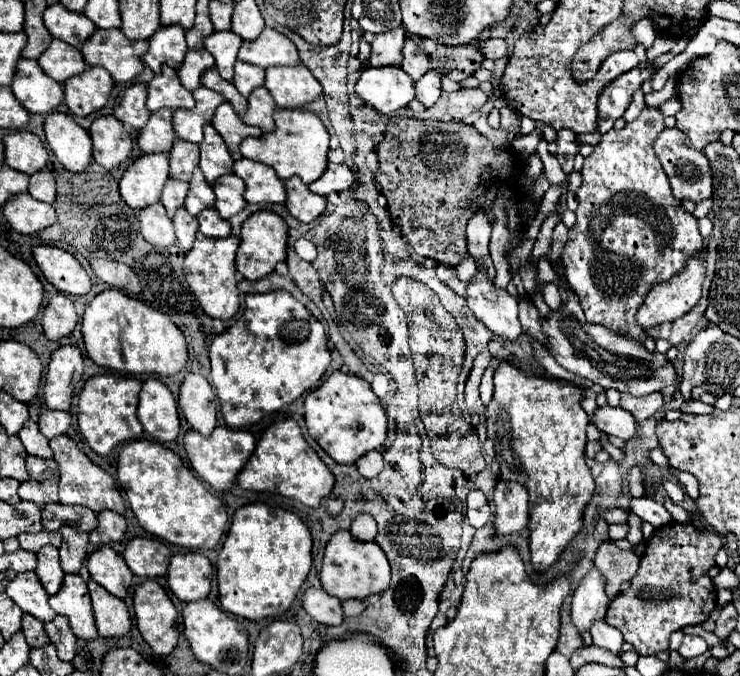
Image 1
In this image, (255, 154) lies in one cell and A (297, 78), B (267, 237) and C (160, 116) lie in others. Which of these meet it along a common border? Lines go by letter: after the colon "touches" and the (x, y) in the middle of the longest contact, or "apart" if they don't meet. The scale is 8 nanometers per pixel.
A: touches (290, 107)
B: apart
C: apart

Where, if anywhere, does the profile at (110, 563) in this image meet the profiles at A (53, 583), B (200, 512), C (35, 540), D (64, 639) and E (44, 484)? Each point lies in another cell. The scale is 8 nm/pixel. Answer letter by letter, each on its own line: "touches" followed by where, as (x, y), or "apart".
A: apart
B: apart
C: apart
D: apart
E: apart

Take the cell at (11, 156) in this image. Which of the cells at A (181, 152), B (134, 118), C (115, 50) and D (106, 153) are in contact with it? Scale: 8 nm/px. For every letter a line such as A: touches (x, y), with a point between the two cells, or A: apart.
A: apart
B: apart
C: apart
D: apart

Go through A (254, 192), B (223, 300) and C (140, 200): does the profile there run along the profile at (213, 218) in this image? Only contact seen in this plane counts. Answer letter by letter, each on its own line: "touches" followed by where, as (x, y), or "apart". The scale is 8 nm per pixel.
A: apart
B: touches (213, 237)
C: apart

